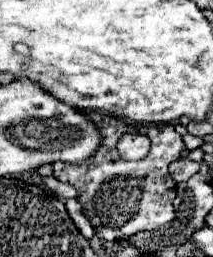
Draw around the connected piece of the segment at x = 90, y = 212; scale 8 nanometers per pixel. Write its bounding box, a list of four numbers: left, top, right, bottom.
[53,113,185,241]

